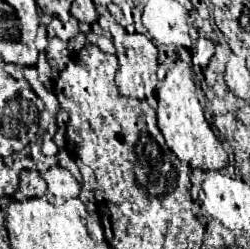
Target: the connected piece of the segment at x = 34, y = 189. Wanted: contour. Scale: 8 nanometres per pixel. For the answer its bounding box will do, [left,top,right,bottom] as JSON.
[19,171,47,197]

